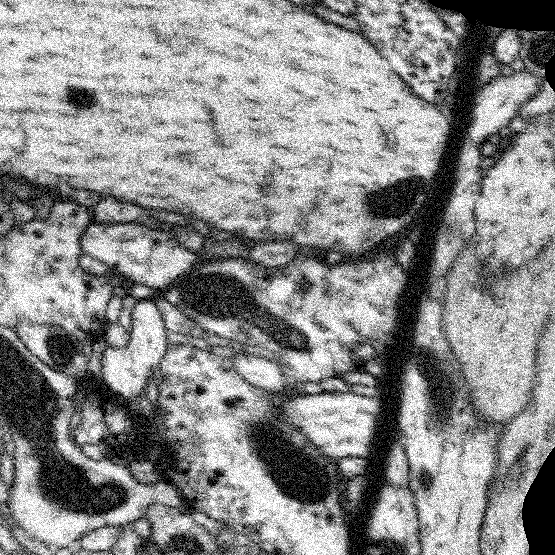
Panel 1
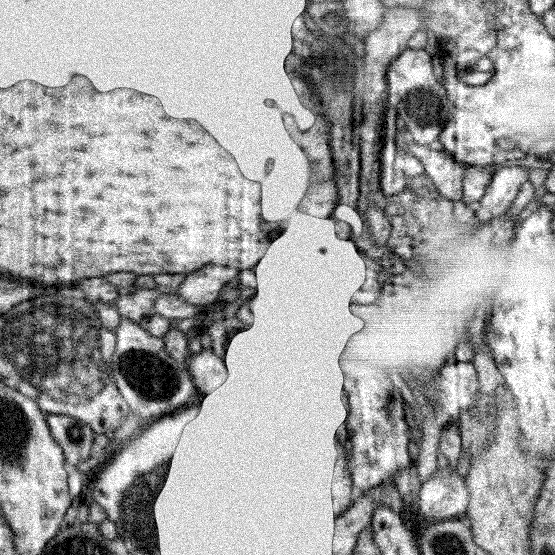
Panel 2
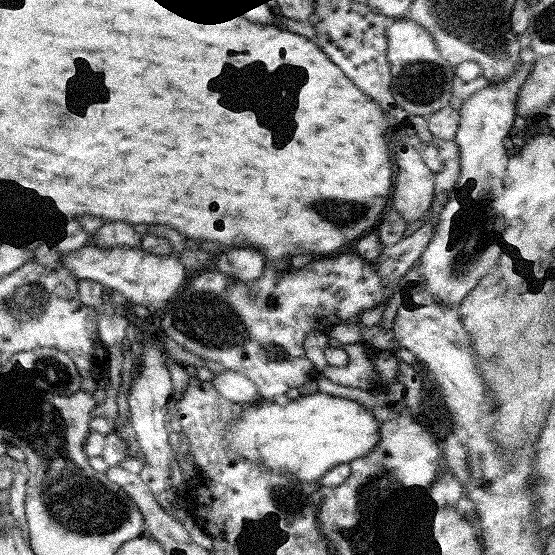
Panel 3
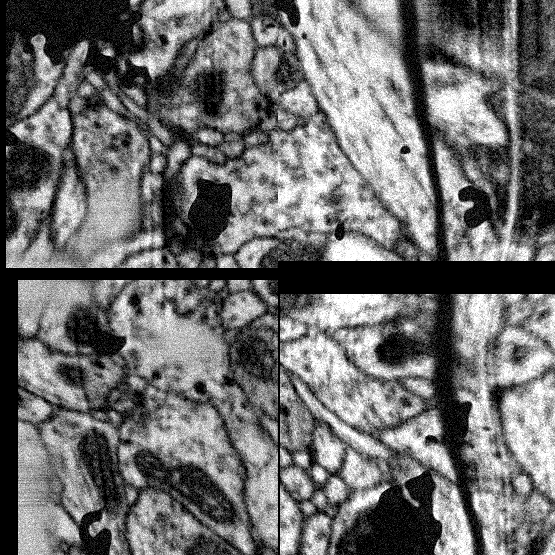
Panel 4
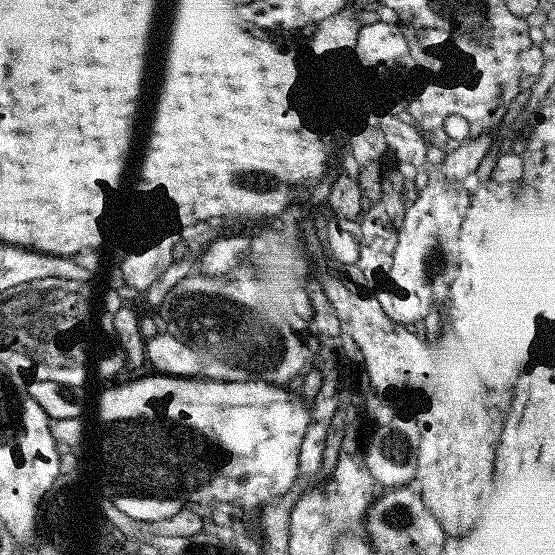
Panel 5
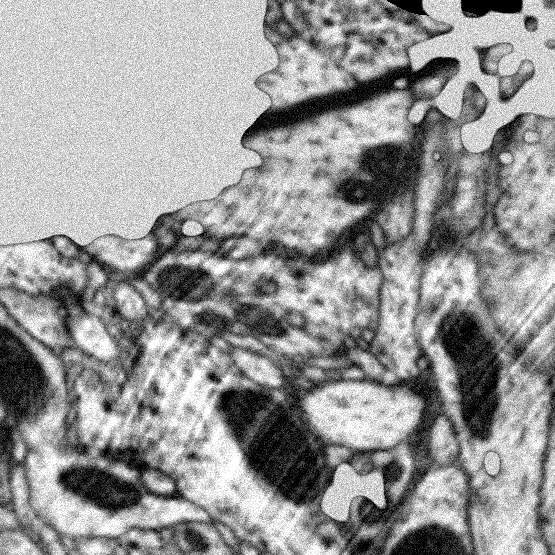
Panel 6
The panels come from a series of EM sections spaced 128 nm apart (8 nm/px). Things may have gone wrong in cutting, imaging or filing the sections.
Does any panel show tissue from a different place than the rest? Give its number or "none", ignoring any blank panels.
4

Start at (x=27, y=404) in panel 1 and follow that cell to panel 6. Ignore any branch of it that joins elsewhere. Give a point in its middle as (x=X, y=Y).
(x=100, y=500)

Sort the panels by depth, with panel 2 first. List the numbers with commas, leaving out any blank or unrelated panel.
2, 5, 3, 1, 6

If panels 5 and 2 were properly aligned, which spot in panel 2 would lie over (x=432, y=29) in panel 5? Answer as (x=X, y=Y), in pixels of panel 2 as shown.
(x=474, y=54)

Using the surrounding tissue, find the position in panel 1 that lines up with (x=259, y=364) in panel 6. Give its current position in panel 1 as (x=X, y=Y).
(x=278, y=377)

